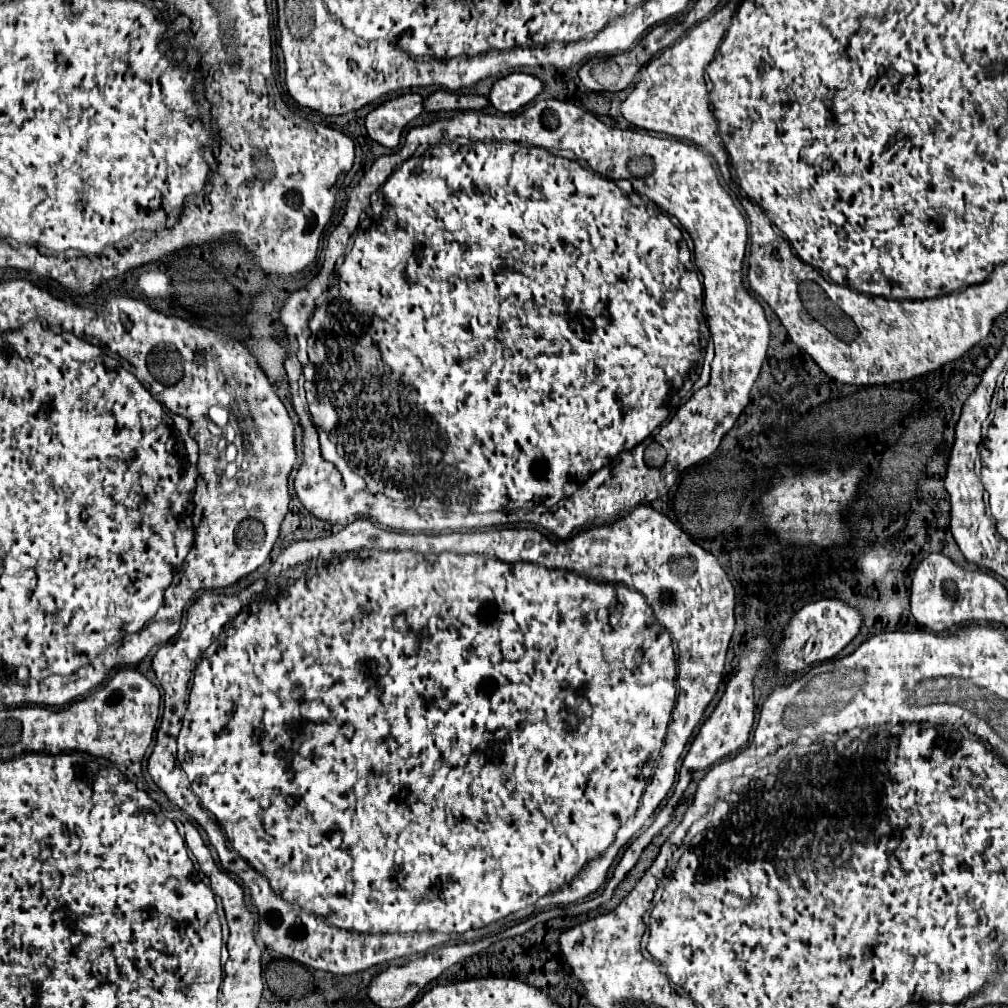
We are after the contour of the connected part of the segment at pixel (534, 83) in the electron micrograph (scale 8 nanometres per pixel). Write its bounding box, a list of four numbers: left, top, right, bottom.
[489,73,543,113]

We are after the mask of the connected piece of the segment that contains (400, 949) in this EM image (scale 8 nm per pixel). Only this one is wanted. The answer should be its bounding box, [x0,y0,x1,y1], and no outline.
[147,505,735,975]

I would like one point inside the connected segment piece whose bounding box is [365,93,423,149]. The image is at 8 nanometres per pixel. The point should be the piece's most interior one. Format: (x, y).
(384, 124)

